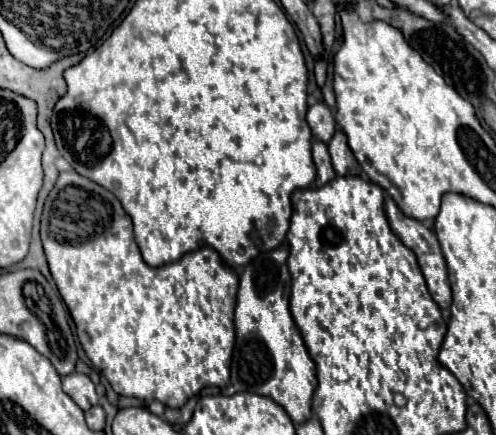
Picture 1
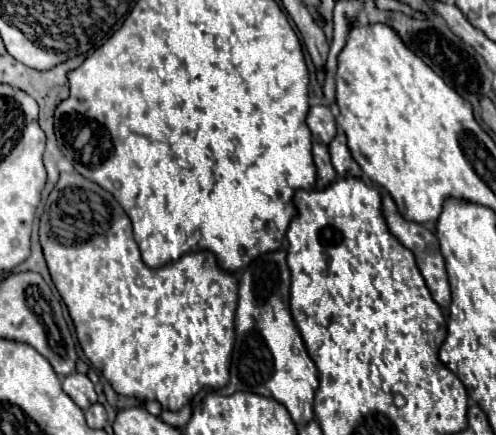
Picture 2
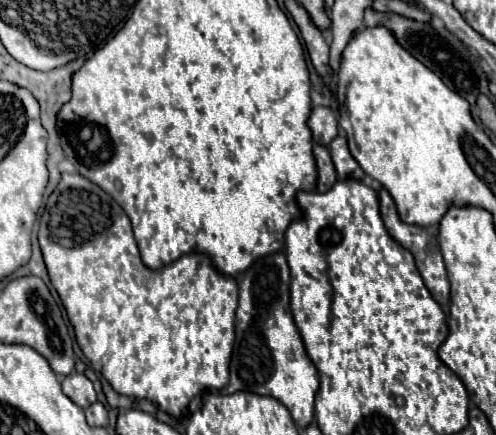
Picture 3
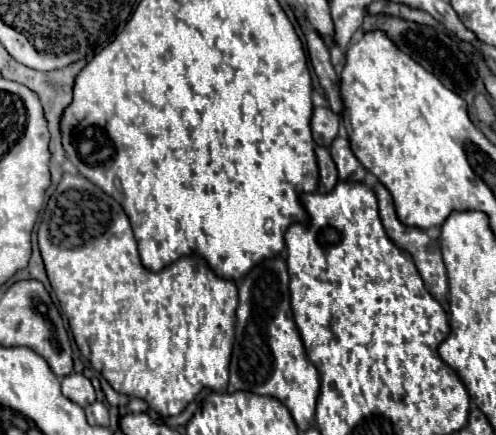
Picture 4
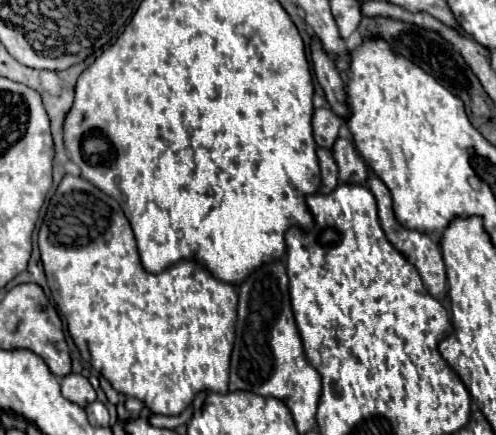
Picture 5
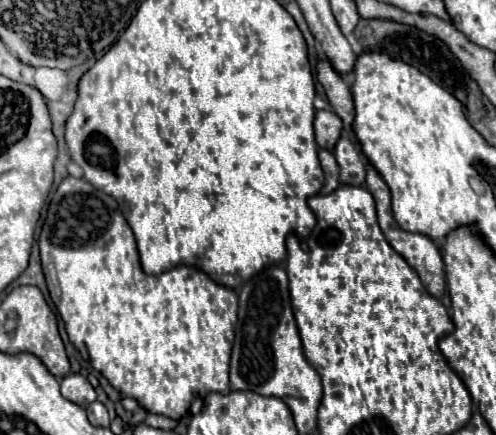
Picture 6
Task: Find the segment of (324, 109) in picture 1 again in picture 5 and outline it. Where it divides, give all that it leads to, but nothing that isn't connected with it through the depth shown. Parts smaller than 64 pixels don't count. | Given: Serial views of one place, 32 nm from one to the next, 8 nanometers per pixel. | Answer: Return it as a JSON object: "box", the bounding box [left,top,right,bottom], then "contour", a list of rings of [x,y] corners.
{"box":[312,108,342,150],"contour":[[[318,108],[318,110],[314,112],[314,120],[312,120],[316,144],[318,144],[320,148],[332,150],[332,144],[334,144],[336,138],[338,138],[340,124],[342,124],[342,118],[336,116],[332,110],[328,110],[328,108]]]}

